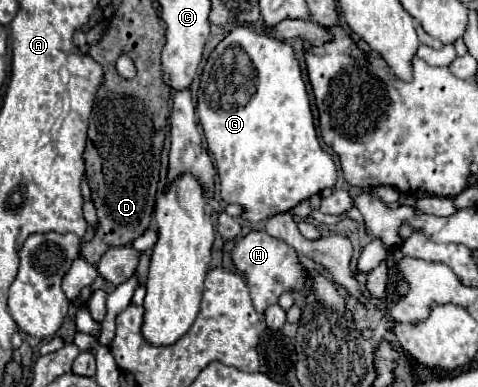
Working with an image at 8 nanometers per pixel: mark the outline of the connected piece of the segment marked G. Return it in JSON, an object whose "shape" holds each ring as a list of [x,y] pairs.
{"shape":[[[236,26],[210,54],[206,66],[204,66],[204,72],[200,76],[200,88],[198,88],[198,106],[196,106],[196,112],[198,112],[198,120],[202,124],[202,130],[204,130],[204,136],[206,136],[206,144],[208,144],[208,150],[212,152],[214,156],[214,166],[216,166],[216,172],[218,172],[218,180],[220,180],[220,196],[226,204],[242,204],[246,208],[246,212],[242,214],[242,218],[246,220],[252,220],[252,222],[258,222],[258,220],[266,220],[274,214],[282,214],[282,212],[288,212],[292,210],[296,204],[300,204],[302,200],[308,200],[310,196],[318,194],[320,190],[324,188],[334,188],[336,184],[336,178],[338,178],[338,172],[336,172],[336,164],[332,160],[332,156],[322,150],[320,142],[318,142],[318,134],[316,134],[316,126],[314,126],[314,114],[312,114],[312,106],[310,106],[310,96],[308,96],[308,88],[306,88],[306,82],[302,78],[302,68],[298,64],[298,56],[294,52],[292,46],[276,40],[276,38],[270,38],[270,36],[262,36],[260,32],[252,30],[252,28],[246,28],[246,26]]]}

